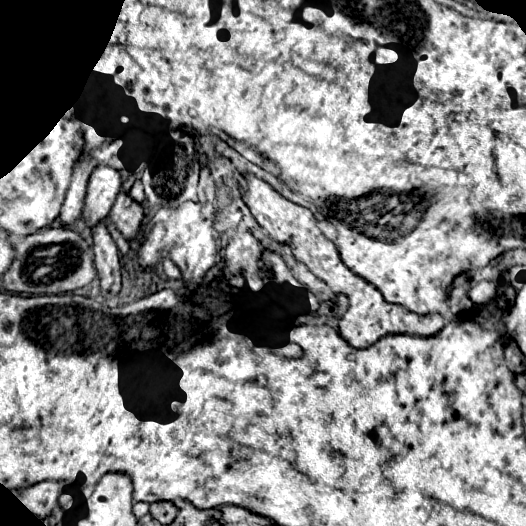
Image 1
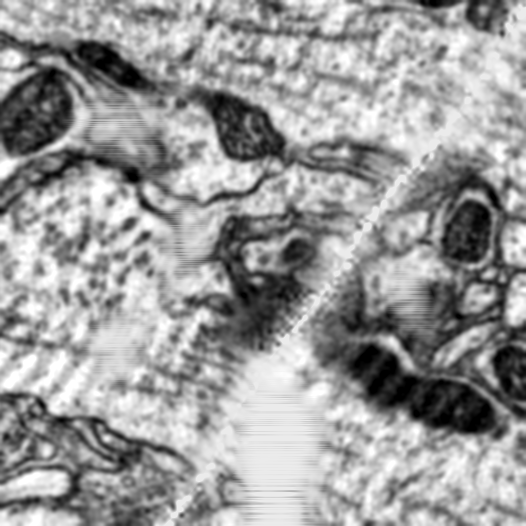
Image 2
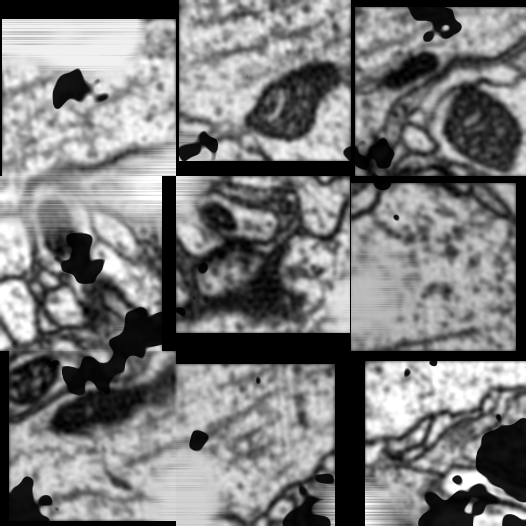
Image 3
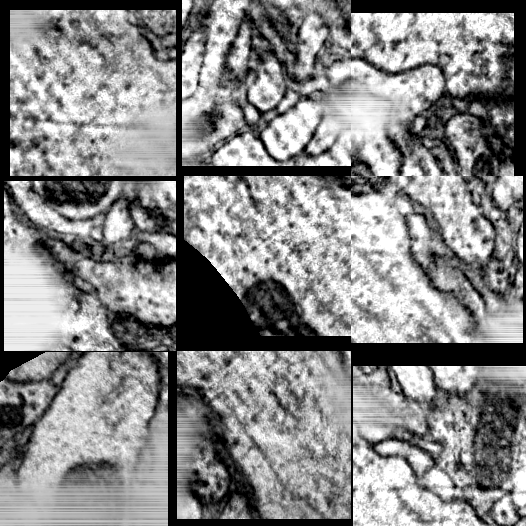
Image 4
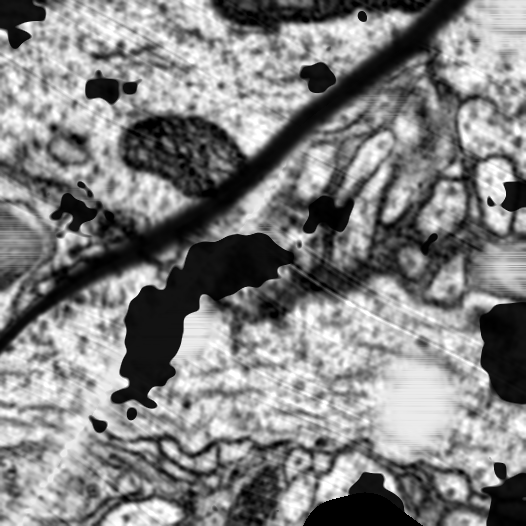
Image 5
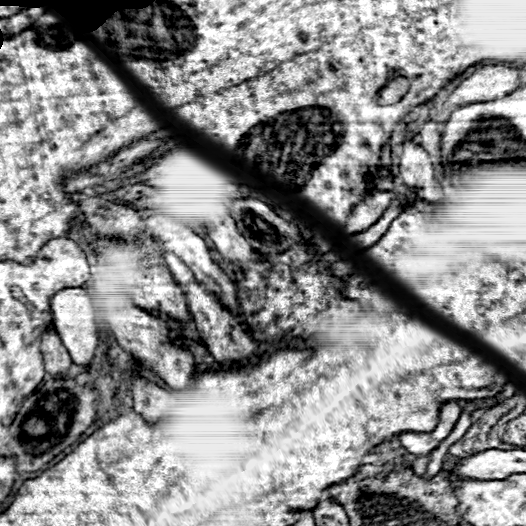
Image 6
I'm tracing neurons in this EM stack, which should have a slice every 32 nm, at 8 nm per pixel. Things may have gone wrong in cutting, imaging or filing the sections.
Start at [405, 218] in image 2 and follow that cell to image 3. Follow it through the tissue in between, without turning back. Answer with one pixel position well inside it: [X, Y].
[109, 229]

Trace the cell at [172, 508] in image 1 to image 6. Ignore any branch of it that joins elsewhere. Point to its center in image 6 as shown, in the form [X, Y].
[329, 517]

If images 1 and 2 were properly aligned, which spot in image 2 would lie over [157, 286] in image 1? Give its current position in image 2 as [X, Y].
[404, 330]

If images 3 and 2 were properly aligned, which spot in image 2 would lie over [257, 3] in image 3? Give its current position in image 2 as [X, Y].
[273, 23]

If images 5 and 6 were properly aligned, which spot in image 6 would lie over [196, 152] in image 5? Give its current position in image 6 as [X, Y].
[273, 155]

